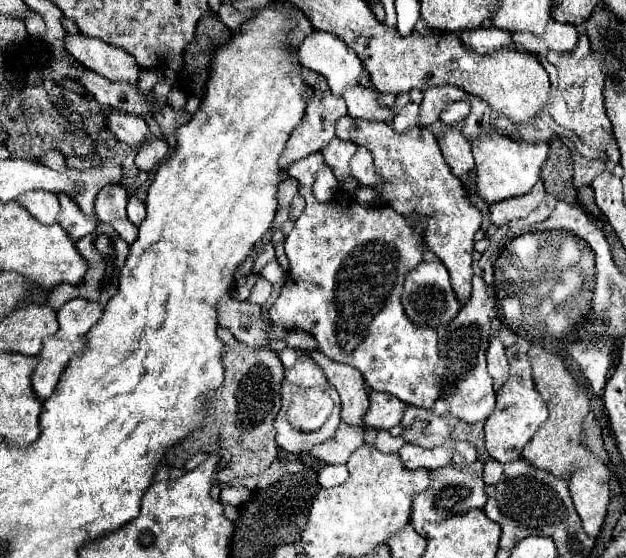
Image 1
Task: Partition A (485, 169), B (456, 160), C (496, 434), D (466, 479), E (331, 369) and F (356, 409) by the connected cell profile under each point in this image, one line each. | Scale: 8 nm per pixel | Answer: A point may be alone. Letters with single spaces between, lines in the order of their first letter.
A
B
C
D
E F

